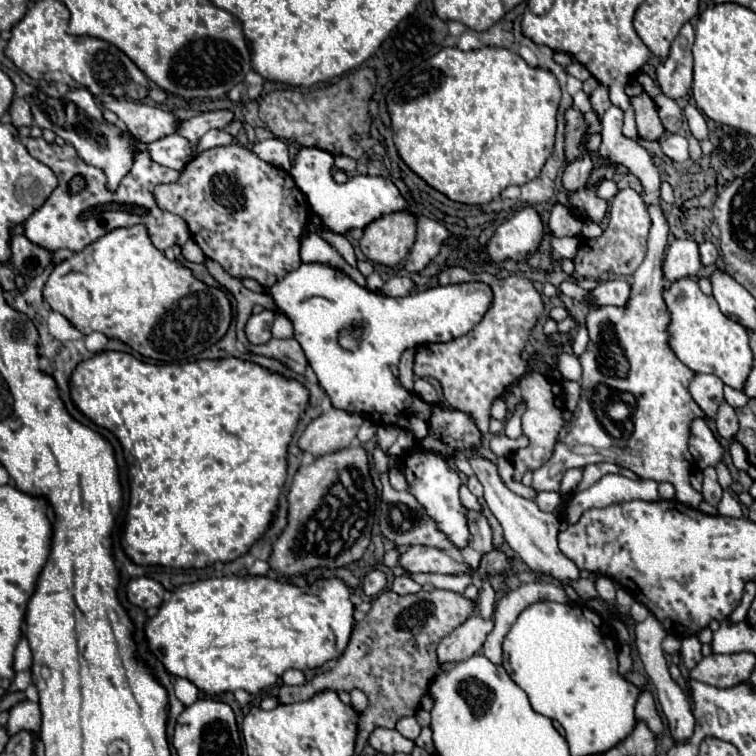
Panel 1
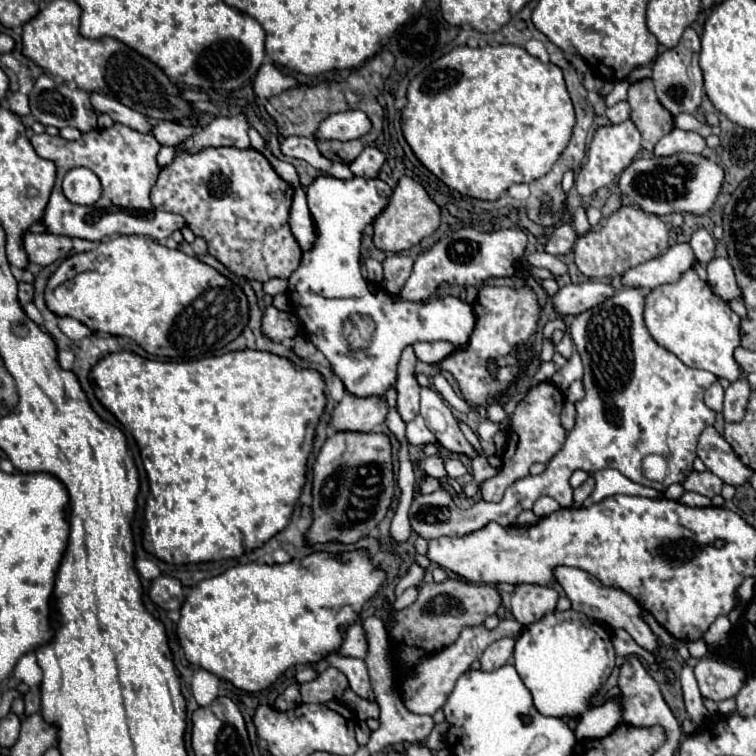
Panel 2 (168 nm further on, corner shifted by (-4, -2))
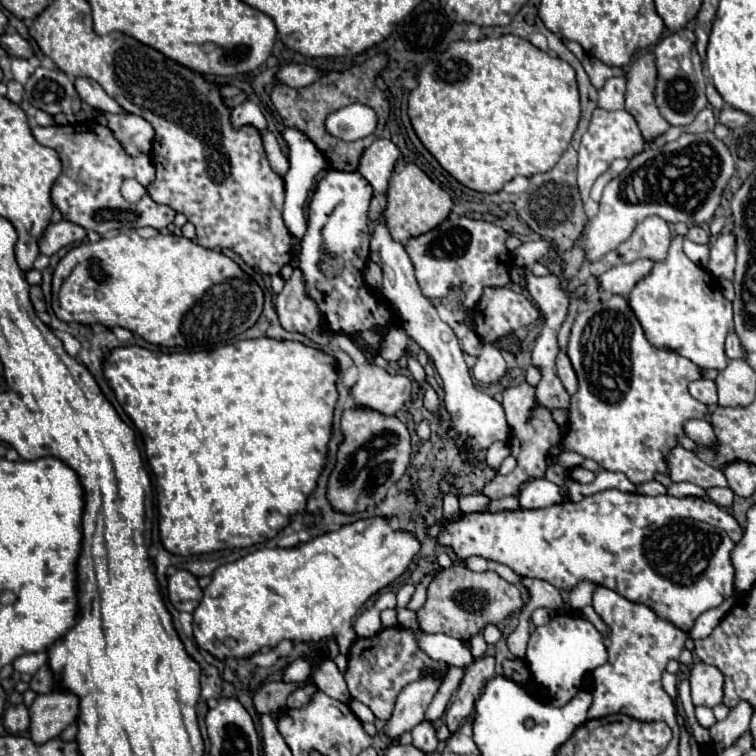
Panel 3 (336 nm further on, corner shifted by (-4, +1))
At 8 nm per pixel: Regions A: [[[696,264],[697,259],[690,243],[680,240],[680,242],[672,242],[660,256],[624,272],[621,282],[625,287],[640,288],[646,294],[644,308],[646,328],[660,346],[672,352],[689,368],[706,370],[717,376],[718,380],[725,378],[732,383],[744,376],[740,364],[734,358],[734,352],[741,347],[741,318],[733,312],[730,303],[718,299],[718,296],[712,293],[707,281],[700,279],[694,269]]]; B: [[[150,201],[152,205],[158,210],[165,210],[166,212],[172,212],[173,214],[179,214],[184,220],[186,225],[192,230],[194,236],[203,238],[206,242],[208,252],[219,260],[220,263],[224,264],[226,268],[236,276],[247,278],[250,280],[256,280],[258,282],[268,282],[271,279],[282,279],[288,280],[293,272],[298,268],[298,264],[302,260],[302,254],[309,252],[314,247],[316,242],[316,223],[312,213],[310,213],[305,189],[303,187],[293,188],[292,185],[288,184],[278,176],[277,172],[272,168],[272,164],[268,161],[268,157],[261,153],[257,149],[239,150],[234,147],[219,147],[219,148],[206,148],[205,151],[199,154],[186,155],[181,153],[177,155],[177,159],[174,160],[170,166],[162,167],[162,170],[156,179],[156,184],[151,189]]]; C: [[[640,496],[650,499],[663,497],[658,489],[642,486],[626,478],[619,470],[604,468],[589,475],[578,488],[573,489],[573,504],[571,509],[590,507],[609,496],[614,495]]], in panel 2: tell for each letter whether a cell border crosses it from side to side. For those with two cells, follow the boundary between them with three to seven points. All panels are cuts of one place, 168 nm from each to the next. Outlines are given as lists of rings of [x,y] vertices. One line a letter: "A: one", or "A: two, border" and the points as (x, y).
A: two, border (693, 269), (689, 269), (676, 281), (657, 285), (646, 294)
B: two, border (295, 189), (289, 207), (288, 222), (293, 237), (302, 253)
C: two, border (593, 475), (592, 490), (583, 500), (583, 506)

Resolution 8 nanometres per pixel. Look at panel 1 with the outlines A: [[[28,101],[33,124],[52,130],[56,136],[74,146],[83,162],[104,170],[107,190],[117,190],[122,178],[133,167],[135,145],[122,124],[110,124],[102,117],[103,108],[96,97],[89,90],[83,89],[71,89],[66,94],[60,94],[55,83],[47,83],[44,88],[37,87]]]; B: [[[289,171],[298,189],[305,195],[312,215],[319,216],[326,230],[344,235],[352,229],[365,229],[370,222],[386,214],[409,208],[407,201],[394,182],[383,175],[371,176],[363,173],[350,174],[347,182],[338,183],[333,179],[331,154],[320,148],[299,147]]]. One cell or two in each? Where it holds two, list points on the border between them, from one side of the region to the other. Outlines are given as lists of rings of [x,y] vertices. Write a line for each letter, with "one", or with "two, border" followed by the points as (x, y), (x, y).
A: one
B: one

